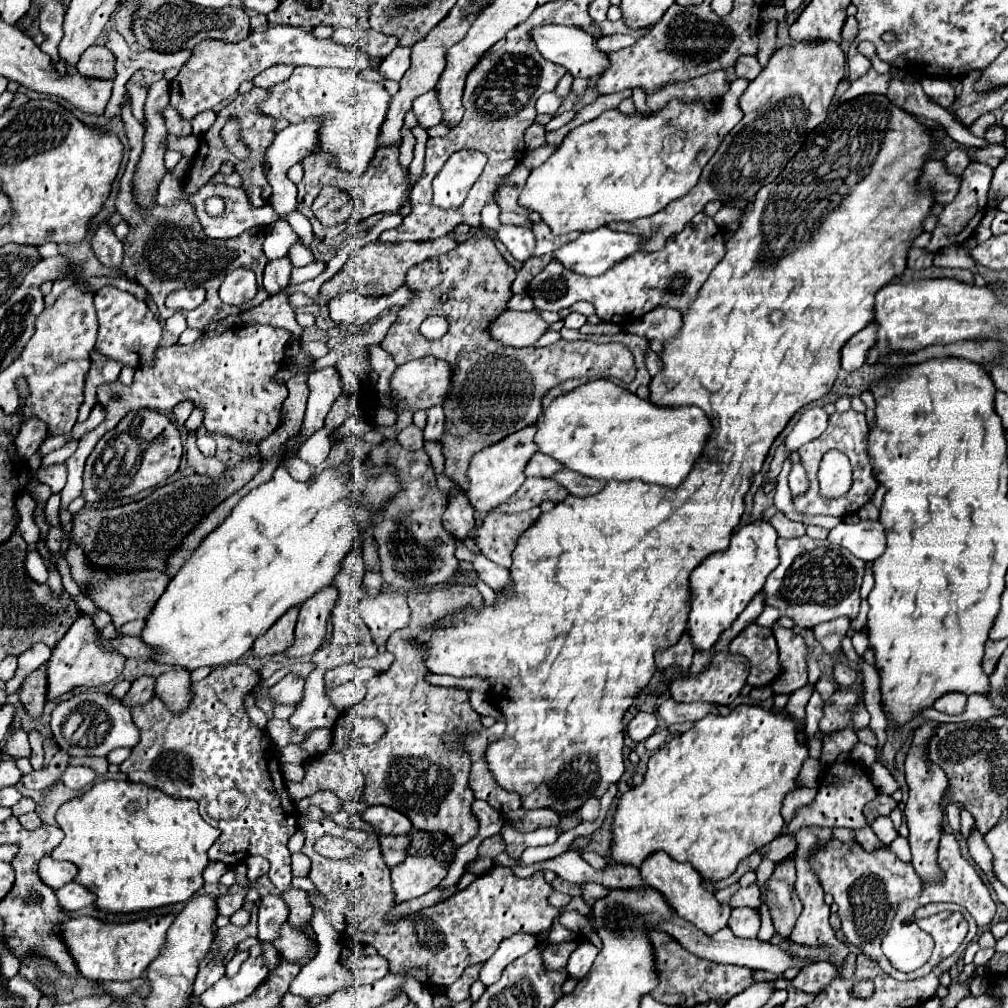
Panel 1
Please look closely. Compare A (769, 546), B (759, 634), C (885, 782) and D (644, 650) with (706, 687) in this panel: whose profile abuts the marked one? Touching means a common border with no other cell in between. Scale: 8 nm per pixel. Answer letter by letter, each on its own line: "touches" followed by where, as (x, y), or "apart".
A: touches (736, 618)
B: touches (740, 653)
C: apart
D: apart

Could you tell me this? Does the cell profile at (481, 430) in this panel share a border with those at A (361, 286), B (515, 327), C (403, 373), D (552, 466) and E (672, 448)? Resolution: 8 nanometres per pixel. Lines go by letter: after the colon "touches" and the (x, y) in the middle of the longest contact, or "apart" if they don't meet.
A: touches (426, 259)
B: touches (499, 340)
C: touches (436, 358)
D: apart
E: touches (595, 378)

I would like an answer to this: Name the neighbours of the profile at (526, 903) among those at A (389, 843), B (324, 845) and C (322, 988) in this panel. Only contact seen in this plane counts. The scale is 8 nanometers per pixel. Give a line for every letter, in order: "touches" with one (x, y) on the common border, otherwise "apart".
A: touches (383, 851)
B: touches (334, 838)
C: touches (332, 924)

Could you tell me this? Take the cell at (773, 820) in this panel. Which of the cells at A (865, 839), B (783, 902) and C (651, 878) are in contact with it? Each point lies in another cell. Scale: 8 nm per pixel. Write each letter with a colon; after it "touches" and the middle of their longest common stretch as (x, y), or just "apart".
A: apart
B: apart
C: touches (679, 861)

